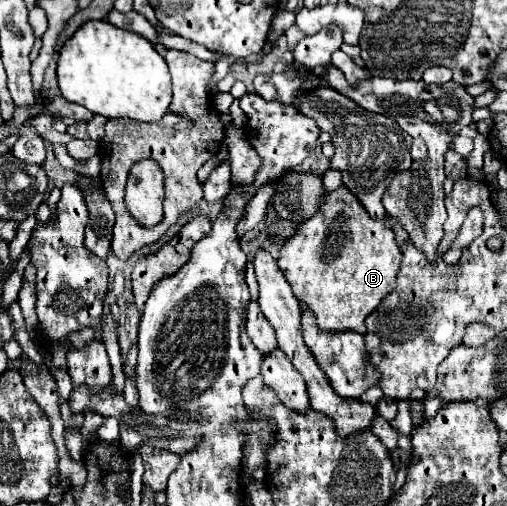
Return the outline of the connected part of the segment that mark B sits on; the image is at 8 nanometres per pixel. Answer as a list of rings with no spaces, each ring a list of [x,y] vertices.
[[[340,186],[338,190],[324,196],[320,212],[316,212],[310,220],[302,222],[298,232],[286,240],[280,250],[278,266],[284,272],[288,284],[292,286],[294,296],[316,314],[320,330],[356,330],[364,335],[364,318],[396,288],[400,260],[402,252],[396,244],[396,234],[388,224],[388,216],[384,216],[382,220],[370,218],[366,208],[362,208],[362,202],[350,190],[346,190],[346,186]]]

